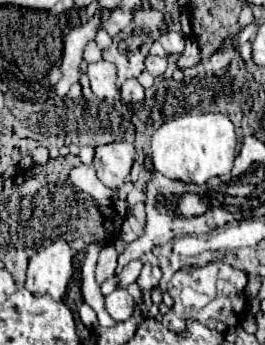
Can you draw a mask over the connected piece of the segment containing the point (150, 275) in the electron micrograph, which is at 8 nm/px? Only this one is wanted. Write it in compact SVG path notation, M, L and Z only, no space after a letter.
M145 263L143 269L141 269L141 275L137 277L137 285L141 287L141 291L151 291L151 287L159 285L161 275L163 275L163 273L161 273L161 267Z

